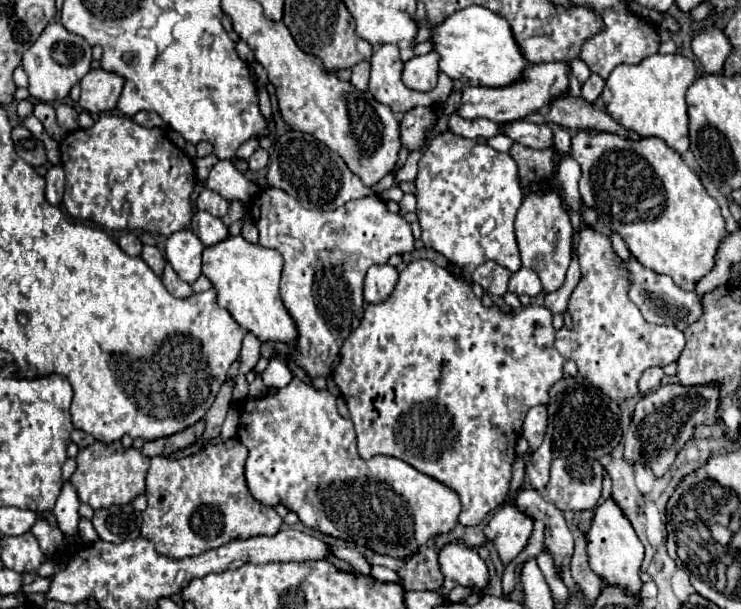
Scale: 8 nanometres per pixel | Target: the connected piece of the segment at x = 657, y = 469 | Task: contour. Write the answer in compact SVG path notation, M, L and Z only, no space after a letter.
M676 383L660 385L658 389L650 391L636 403L632 423L624 437L624 461L630 465L634 465L634 463L648 465L652 469L654 477L664 477L666 471L672 467L678 451L684 447L686 441L692 439L694 427L700 423L704 423L704 425L716 423L716 415L714 415L716 407L718 407L718 389L714 385L696 385L696 387L684 387L684 385L676 385Z

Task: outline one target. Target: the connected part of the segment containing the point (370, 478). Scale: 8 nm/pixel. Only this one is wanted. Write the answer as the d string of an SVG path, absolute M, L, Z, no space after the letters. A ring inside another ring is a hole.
M296 377L274 395L260 399L248 397L244 401L240 409L238 441L248 449L244 475L252 497L270 507L282 503L298 513L306 527L318 529L320 533L346 539L360 547L370 547L380 555L408 559L430 537L448 533L458 523L462 505L454 489L396 457L380 455L368 461L362 459L356 451L354 425L338 413L336 397L330 391L318 391Z

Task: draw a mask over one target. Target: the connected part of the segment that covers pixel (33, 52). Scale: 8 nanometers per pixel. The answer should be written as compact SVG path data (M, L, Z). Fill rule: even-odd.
M50 23L38 37L38 41L22 55L22 67L28 75L28 91L32 97L52 103L52 101L62 101L68 97L70 89L80 83L80 79L90 71L92 63L92 47L86 43L84 37L74 35L66 31L60 23Z

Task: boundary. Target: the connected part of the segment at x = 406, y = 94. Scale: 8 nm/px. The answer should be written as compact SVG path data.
M382 45L370 59L372 63L372 75L370 75L370 87L368 91L374 95L376 101L388 105L394 113L406 113L418 105L424 105L424 107L430 107L430 105L440 105L446 101L446 97L450 95L452 91L452 79L448 75L440 72L438 76L438 85L432 89L432 93L418 93L418 91L412 91L408 89L402 79L400 79L400 73L402 73L402 61L400 61L400 55L398 55L398 47L396 45Z

